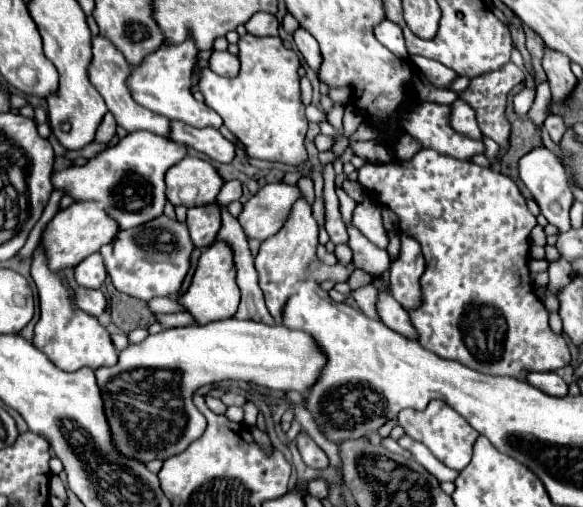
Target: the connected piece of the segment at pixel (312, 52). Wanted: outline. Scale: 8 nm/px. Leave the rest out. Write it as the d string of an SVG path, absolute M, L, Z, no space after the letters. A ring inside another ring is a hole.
M300 27L300 29L294 31L294 43L296 43L298 51L304 55L306 63L308 63L314 71L318 71L318 67L320 67L320 63L322 63L322 55L320 55L320 45L318 45L318 41L316 41L306 29Z

